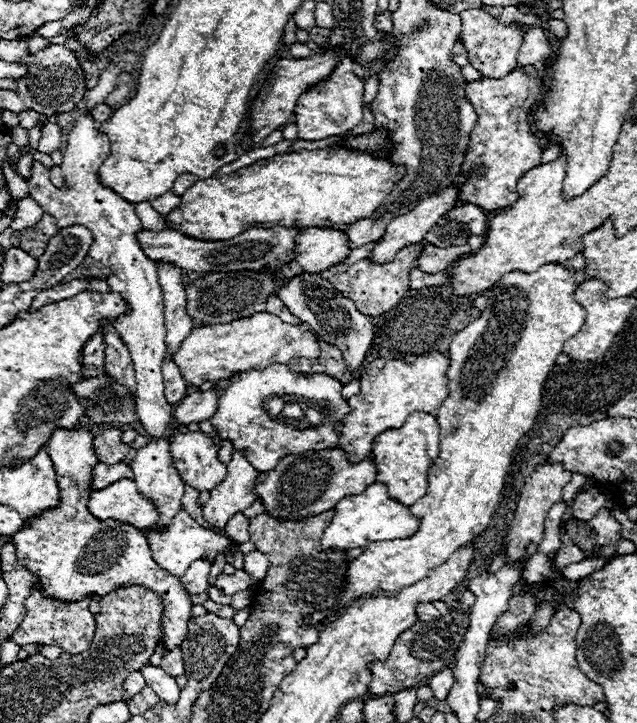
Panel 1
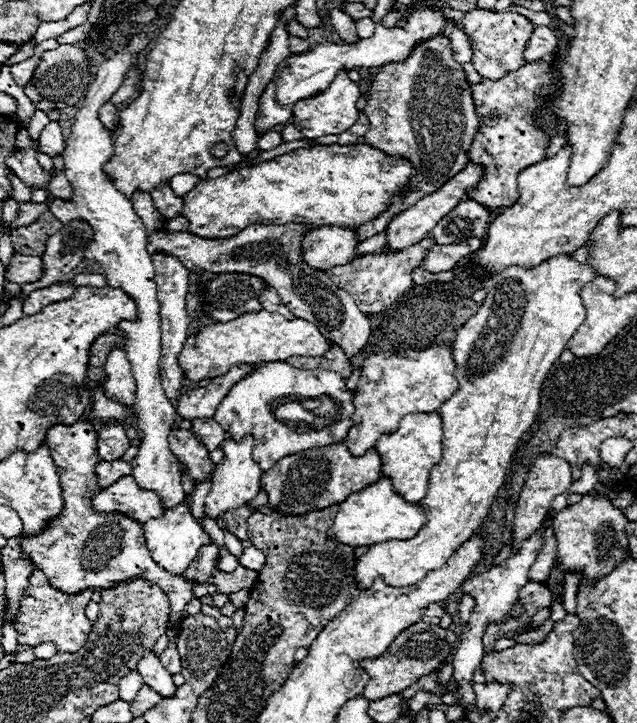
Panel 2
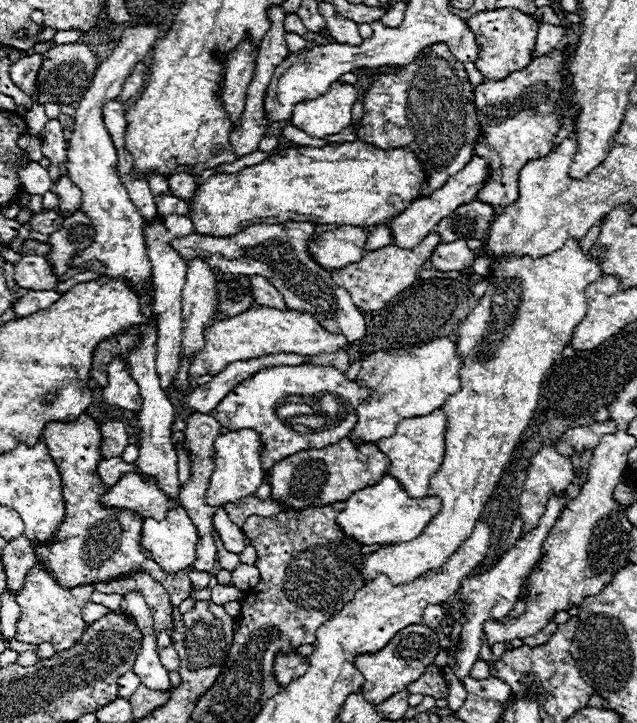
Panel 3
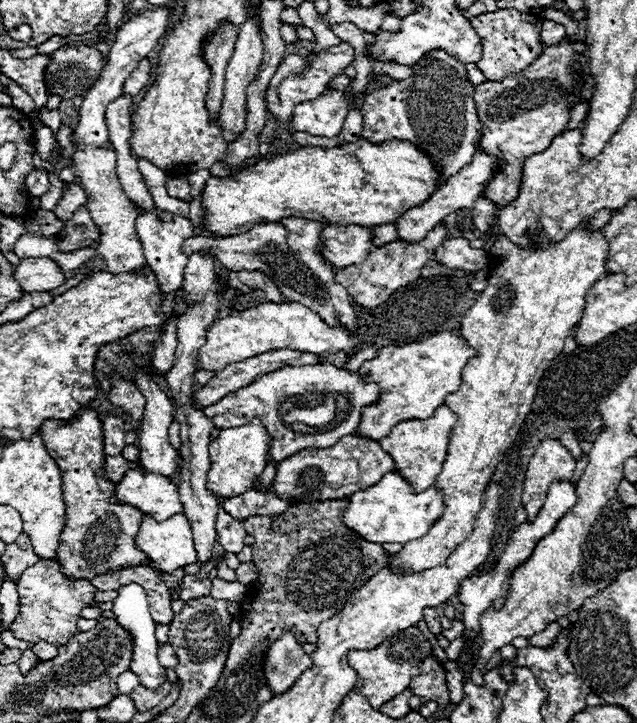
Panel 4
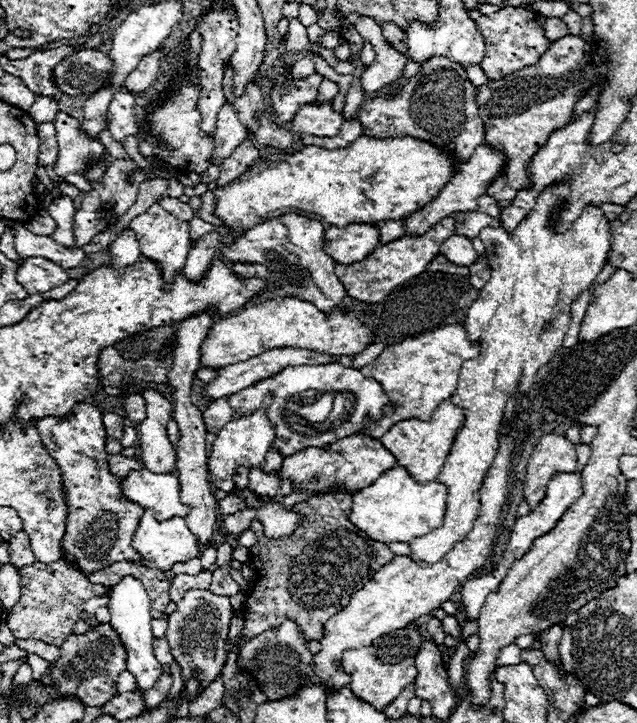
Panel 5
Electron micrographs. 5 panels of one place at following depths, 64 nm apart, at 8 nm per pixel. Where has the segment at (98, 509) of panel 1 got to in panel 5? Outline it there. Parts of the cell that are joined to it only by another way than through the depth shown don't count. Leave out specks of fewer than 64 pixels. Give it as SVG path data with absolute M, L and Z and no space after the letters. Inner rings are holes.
M146 468L134 470L124 478L124 496L142 508L150 508L156 520L188 516L190 506L180 504L180 482L172 472L156 474Z

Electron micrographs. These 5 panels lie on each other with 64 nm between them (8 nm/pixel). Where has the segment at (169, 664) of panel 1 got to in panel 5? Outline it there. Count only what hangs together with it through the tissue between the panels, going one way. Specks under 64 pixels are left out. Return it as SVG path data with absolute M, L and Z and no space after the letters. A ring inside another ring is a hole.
M156 638L156 644L152 644L154 652L156 652L156 660L160 660L160 664L172 664L174 656L170 654L170 646L164 638Z

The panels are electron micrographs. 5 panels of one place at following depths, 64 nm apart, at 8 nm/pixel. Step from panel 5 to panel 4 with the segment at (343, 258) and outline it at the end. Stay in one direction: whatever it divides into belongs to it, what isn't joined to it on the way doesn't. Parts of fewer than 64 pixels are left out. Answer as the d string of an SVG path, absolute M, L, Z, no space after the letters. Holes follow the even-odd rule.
M326 226L320 234L322 256L334 268L362 264L372 250L372 228L366 226Z

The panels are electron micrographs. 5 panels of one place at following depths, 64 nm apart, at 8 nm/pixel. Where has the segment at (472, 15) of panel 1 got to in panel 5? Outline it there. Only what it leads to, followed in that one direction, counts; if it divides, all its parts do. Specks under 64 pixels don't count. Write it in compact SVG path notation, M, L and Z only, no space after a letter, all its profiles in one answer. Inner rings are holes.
M500 8L492 16L480 16L476 20L484 40L486 40L486 56L480 62L480 68L490 80L500 80L524 66L532 66L540 60L540 56L550 48L550 40L544 34L544 16L536 12L528 12L524 8Z

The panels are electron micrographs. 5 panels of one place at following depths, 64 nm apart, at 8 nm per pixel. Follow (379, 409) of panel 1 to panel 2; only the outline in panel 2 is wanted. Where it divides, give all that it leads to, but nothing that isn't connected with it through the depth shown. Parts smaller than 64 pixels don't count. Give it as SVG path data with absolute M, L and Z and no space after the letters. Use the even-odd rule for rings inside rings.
M434 344L426 350L404 350L406 358L374 354L364 360L362 374L358 380L358 394L354 398L356 412L352 414L354 426L346 436L346 446L354 456L370 450L382 434L392 434L398 428L398 420L406 414L430 414L436 412L444 400L456 390L458 382L454 376L456 362L448 344Z

